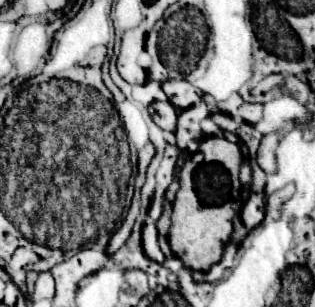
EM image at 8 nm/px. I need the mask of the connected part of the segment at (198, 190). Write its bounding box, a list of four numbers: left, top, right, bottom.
[168,137,242,271]

